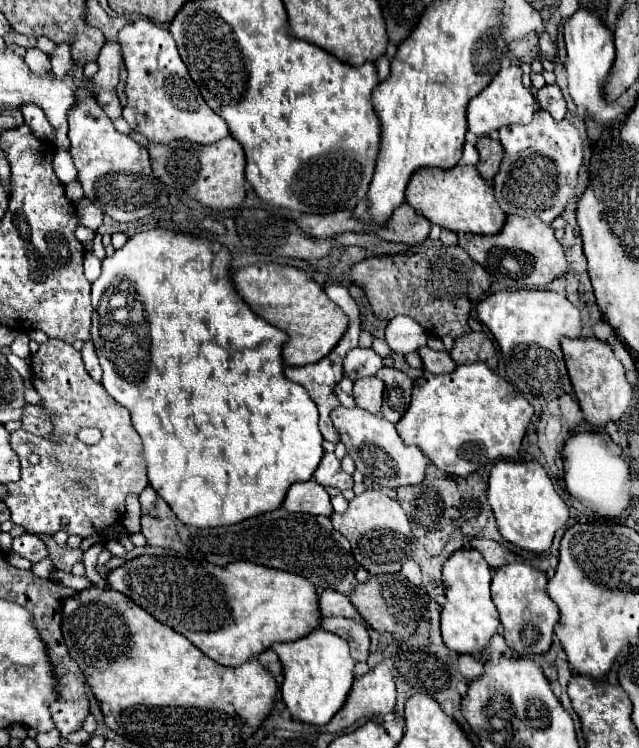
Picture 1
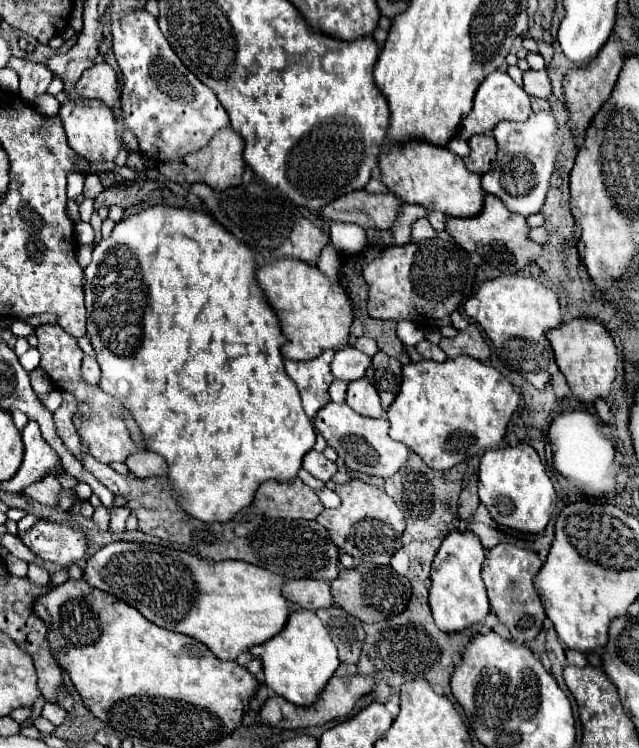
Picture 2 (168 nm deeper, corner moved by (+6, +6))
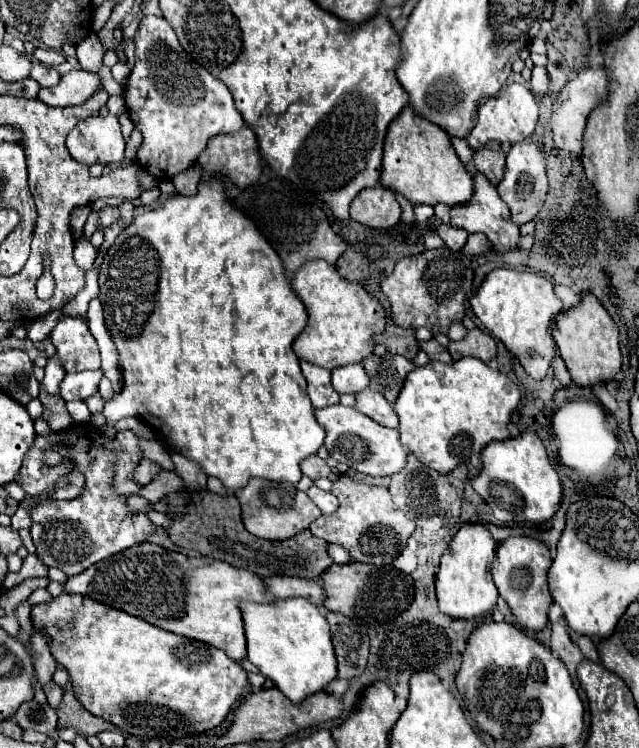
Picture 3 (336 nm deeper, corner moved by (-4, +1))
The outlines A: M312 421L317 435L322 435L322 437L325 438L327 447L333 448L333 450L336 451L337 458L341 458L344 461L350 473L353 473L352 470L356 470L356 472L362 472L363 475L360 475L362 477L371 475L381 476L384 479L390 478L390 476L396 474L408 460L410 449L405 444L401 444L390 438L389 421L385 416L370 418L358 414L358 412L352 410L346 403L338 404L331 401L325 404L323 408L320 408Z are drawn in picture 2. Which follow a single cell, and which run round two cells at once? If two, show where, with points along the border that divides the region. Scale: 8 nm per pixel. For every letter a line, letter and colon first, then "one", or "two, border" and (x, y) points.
A: one

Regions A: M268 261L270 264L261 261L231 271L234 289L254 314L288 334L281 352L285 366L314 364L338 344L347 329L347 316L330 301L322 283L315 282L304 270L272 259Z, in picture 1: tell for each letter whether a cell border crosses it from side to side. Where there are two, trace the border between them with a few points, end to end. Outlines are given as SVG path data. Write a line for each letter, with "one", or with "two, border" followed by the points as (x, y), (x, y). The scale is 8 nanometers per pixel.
A: one

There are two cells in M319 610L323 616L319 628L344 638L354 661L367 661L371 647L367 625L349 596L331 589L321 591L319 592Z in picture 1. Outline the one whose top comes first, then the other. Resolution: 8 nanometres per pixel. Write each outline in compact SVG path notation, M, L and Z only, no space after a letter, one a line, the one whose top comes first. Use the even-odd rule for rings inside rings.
M331 589L319 592L319 610L323 617L342 617L363 621L349 596Z
M323 617L319 624L319 628L344 638L349 645L351 658L357 662L367 661L369 658L371 641L366 627L367 625L363 621L342 617Z

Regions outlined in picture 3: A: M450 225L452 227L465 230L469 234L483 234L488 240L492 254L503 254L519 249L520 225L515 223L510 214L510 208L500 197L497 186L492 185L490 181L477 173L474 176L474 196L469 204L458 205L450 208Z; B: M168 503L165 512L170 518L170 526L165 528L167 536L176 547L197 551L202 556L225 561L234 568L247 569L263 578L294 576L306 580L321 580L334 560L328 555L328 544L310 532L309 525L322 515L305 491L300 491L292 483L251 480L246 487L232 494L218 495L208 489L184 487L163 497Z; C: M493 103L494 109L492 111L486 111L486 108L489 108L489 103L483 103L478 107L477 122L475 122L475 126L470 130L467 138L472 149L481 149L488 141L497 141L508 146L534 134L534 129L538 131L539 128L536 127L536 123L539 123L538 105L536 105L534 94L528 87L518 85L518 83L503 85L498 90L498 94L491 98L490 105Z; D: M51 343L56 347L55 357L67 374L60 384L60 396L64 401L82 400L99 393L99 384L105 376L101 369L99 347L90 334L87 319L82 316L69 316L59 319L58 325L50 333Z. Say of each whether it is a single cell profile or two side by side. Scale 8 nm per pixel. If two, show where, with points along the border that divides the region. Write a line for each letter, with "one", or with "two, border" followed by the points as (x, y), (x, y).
A: one
B: two, border (235, 493), (240, 506), (240, 518), (250, 533), (274, 540), (308, 528)
C: one
D: two, border (100, 368), (80, 370), (67, 374)

